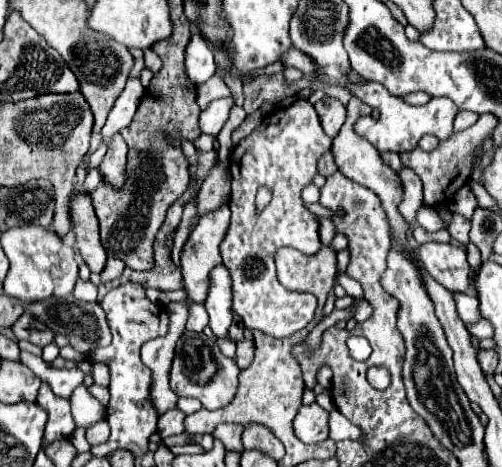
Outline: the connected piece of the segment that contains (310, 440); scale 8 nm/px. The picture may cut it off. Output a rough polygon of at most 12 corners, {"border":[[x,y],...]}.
{"border":[[300,406],[294,432],[304,444],[328,438],[328,412]]}

